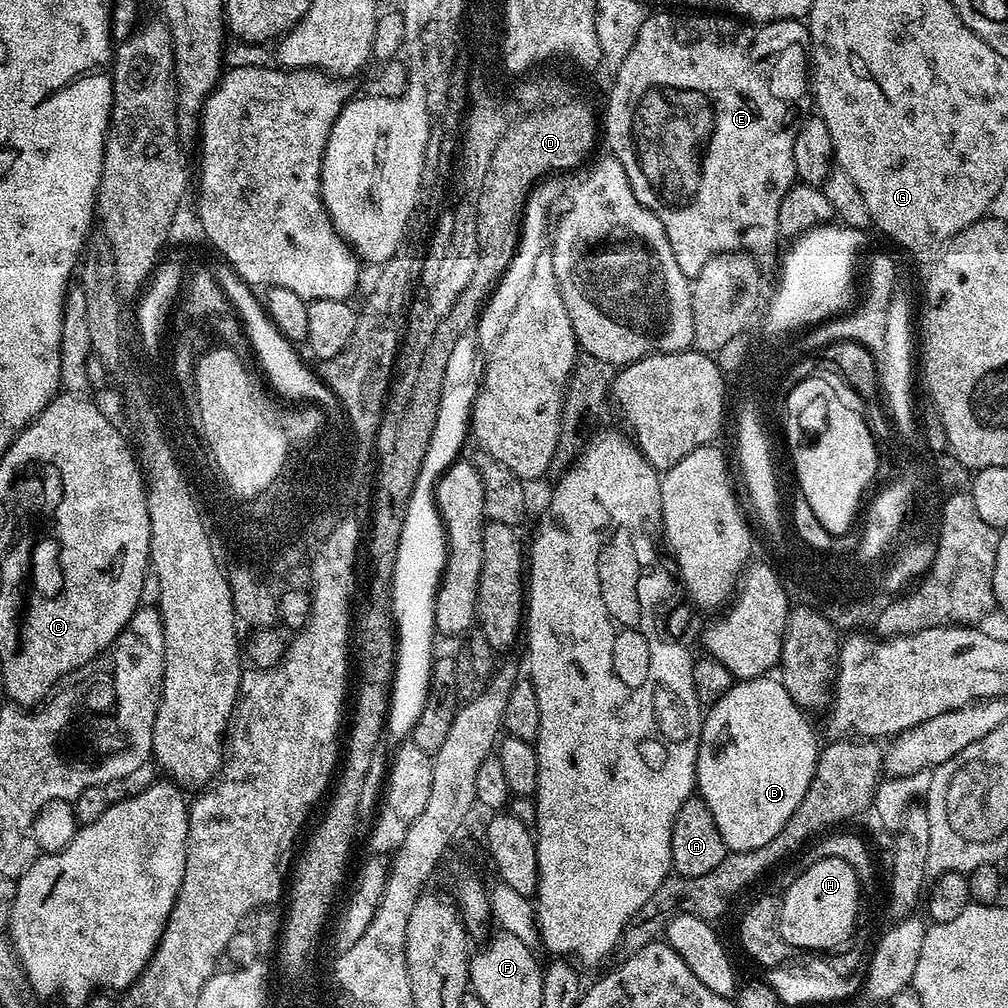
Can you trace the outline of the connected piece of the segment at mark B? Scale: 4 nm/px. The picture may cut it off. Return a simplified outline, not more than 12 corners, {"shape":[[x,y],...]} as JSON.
{"shape":[[771,675],[700,726],[696,786],[728,852],[798,810],[816,732]]}

